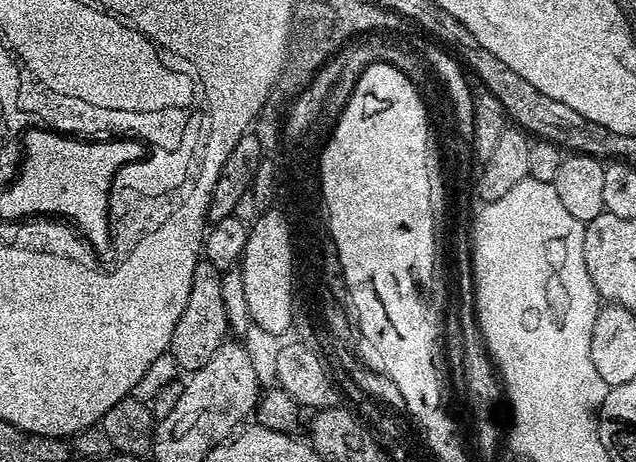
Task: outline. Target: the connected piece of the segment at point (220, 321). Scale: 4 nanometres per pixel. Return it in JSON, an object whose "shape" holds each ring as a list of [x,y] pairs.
{"shape":[[[204,259],[198,261],[195,275],[191,279],[191,295],[187,295],[187,307],[183,307],[183,315],[179,315],[179,323],[175,323],[175,331],[171,335],[168,347],[169,356],[175,359],[178,370],[192,371],[203,367],[220,345],[225,344],[229,325],[226,308],[222,300],[222,270]]]}

